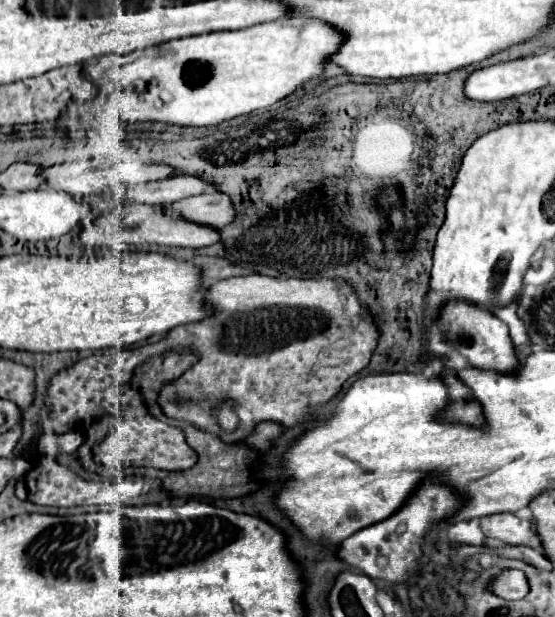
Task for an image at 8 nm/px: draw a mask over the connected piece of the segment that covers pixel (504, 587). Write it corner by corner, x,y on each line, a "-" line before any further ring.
503,570
489,582
489,590
503,600
519,600
529,592
529,584
521,570

